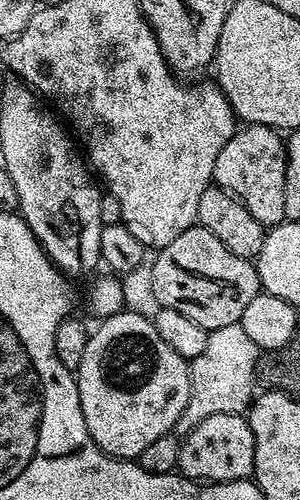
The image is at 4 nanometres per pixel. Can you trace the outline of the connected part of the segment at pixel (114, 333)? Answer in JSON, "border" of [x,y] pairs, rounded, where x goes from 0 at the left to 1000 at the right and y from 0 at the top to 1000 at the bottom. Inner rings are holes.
{"border":[[[407,620],[347,634],[337,650],[307,658],[277,724],[263,724],[250,750],[263,812],[277,812],[277,844],[290,844],[303,876],[360,912],[453,922],[477,900],[517,884],[517,876],[543,876],[587,858],[597,828],[610,828],[637,788],[637,756],[630,722],[583,708],[583,700],[570,700],[570,692],[530,676],[530,660],[517,660],[507,638],[493,630],[467,632],[457,624],[430,622]]]}

